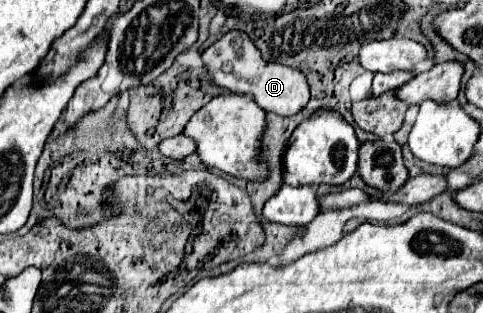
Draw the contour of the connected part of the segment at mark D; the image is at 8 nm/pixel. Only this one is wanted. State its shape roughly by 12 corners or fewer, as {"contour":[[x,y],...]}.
{"contour":[[246,32],[202,52],[218,86],[292,116],[310,100],[298,68],[264,62]]}

